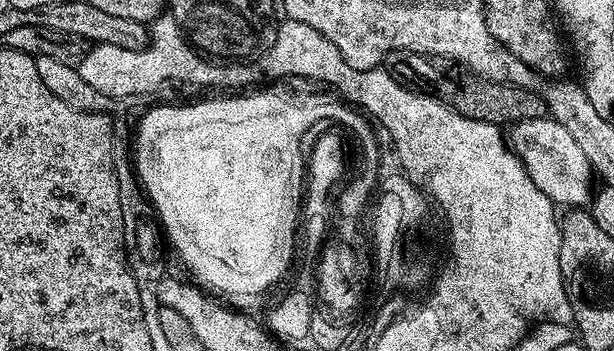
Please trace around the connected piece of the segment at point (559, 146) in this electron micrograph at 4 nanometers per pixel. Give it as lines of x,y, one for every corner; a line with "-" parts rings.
521,119
511,124
509,131
512,132
507,132
507,146
526,169
530,181
534,181
534,185
538,185
553,204
565,203
565,208
576,209
593,198
594,172
590,161
586,161
586,153
582,153
574,137
570,137
568,130
558,125
556,119

